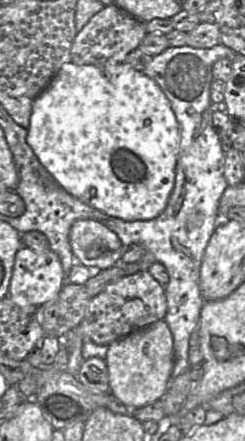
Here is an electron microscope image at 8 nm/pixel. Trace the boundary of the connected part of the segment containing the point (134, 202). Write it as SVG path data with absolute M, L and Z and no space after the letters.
M70 62L63 65L50 85L34 99L27 131L27 142L43 166L68 193L89 206L125 221L151 220L166 208L175 185L181 130L170 101L159 85L144 72L137 71L126 63L76 65Z

